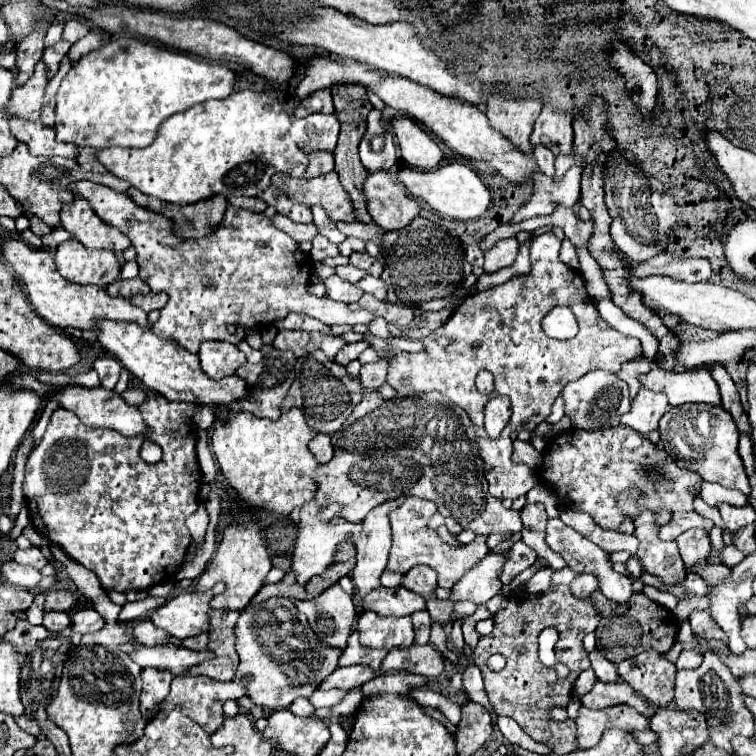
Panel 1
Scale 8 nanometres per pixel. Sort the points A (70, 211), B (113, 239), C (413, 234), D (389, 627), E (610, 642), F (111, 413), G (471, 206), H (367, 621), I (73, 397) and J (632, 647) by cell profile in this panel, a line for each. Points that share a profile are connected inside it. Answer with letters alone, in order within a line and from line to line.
A B
C
D H
E J
F I
G

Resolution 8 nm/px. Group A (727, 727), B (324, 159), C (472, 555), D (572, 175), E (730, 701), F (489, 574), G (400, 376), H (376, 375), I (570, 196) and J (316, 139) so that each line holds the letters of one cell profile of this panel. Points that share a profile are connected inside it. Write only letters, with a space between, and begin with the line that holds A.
A E
B
C
D I
F
G
H
J

